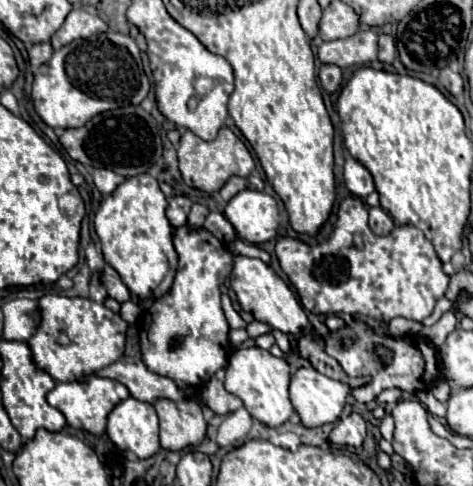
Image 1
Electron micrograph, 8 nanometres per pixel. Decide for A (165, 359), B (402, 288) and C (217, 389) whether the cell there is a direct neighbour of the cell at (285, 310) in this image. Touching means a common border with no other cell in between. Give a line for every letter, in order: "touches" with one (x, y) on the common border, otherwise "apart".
A: touches (231, 269)
B: touches (300, 302)
C: apart

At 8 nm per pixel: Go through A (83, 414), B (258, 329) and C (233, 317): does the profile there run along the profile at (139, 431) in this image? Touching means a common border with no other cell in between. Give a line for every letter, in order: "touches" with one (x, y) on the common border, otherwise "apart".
A: touches (110, 411)
B: apart
C: apart

